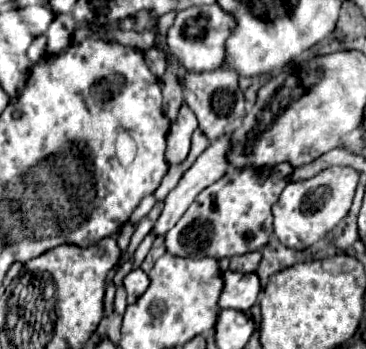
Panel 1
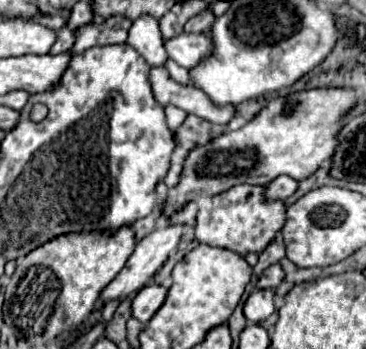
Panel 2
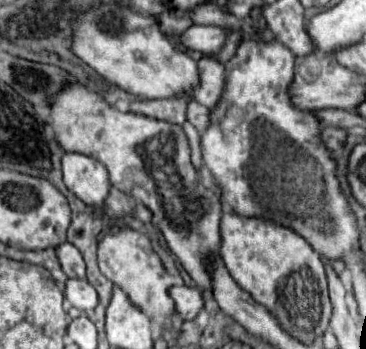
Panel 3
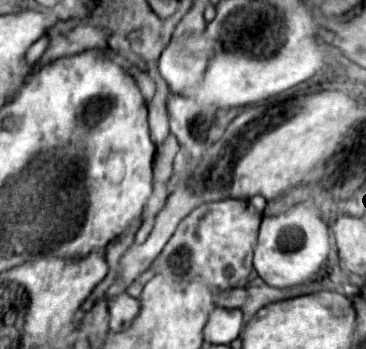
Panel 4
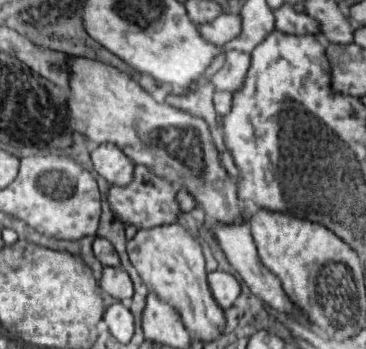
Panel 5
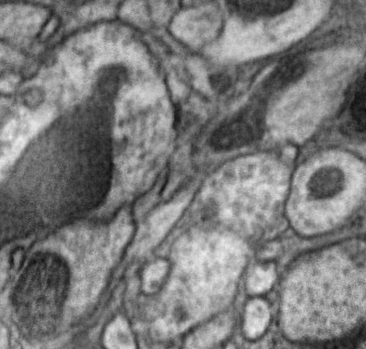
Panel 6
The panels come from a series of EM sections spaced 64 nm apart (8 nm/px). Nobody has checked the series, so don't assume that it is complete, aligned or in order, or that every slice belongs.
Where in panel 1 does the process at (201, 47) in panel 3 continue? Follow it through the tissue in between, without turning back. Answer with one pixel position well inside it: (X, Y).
(200, 36)

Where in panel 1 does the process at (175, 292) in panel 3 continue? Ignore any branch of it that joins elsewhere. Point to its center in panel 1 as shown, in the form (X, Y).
(138, 282)

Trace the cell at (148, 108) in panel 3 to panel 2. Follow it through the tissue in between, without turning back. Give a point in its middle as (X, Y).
(196, 133)

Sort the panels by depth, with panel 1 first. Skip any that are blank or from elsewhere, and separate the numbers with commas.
1, 4, 6, 2, 5, 3

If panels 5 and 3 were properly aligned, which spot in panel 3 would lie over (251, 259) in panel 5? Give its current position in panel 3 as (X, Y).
(219, 271)

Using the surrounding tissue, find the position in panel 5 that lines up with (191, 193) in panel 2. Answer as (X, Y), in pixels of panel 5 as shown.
(196, 176)

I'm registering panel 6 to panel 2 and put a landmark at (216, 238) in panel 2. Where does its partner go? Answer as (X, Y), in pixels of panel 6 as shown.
(221, 213)

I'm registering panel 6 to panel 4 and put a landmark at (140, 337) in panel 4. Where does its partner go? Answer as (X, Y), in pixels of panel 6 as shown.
(170, 296)

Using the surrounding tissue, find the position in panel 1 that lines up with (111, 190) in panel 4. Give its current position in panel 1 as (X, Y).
(122, 171)

